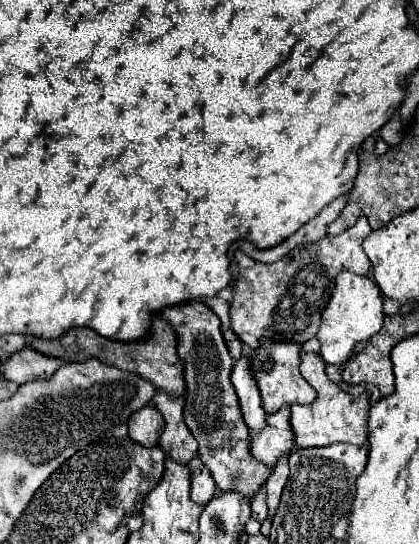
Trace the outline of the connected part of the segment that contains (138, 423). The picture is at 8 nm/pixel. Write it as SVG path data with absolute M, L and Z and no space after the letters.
M146 405L132 415L132 419L128 421L128 429L132 441L144 447L156 447L164 431L164 417L154 405Z

